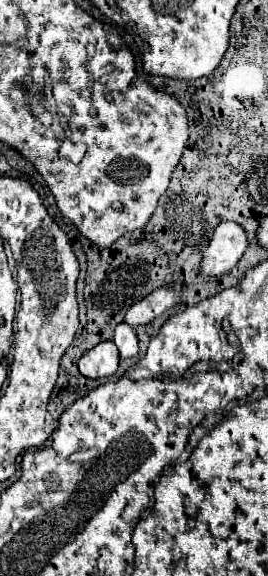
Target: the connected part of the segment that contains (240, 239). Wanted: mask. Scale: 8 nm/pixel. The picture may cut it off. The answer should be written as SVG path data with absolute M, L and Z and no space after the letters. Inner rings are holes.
M220 222L204 252L200 272L214 278L230 272L238 264L246 248L248 238L242 226L238 226L236 222Z

